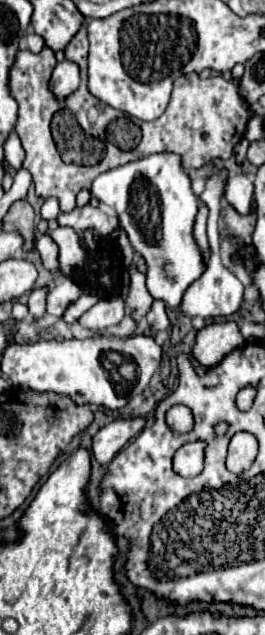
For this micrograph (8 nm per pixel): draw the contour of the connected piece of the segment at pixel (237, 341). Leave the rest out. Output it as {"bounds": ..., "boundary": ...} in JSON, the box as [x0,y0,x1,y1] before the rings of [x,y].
{"bounds":[193,321,245,367],"boundary":[[[229,321],[229,323],[213,323],[209,327],[203,327],[197,333],[197,341],[193,347],[193,357],[203,365],[203,367],[213,367],[219,365],[233,349],[241,347],[245,343],[243,335],[239,333],[239,327]]]}

